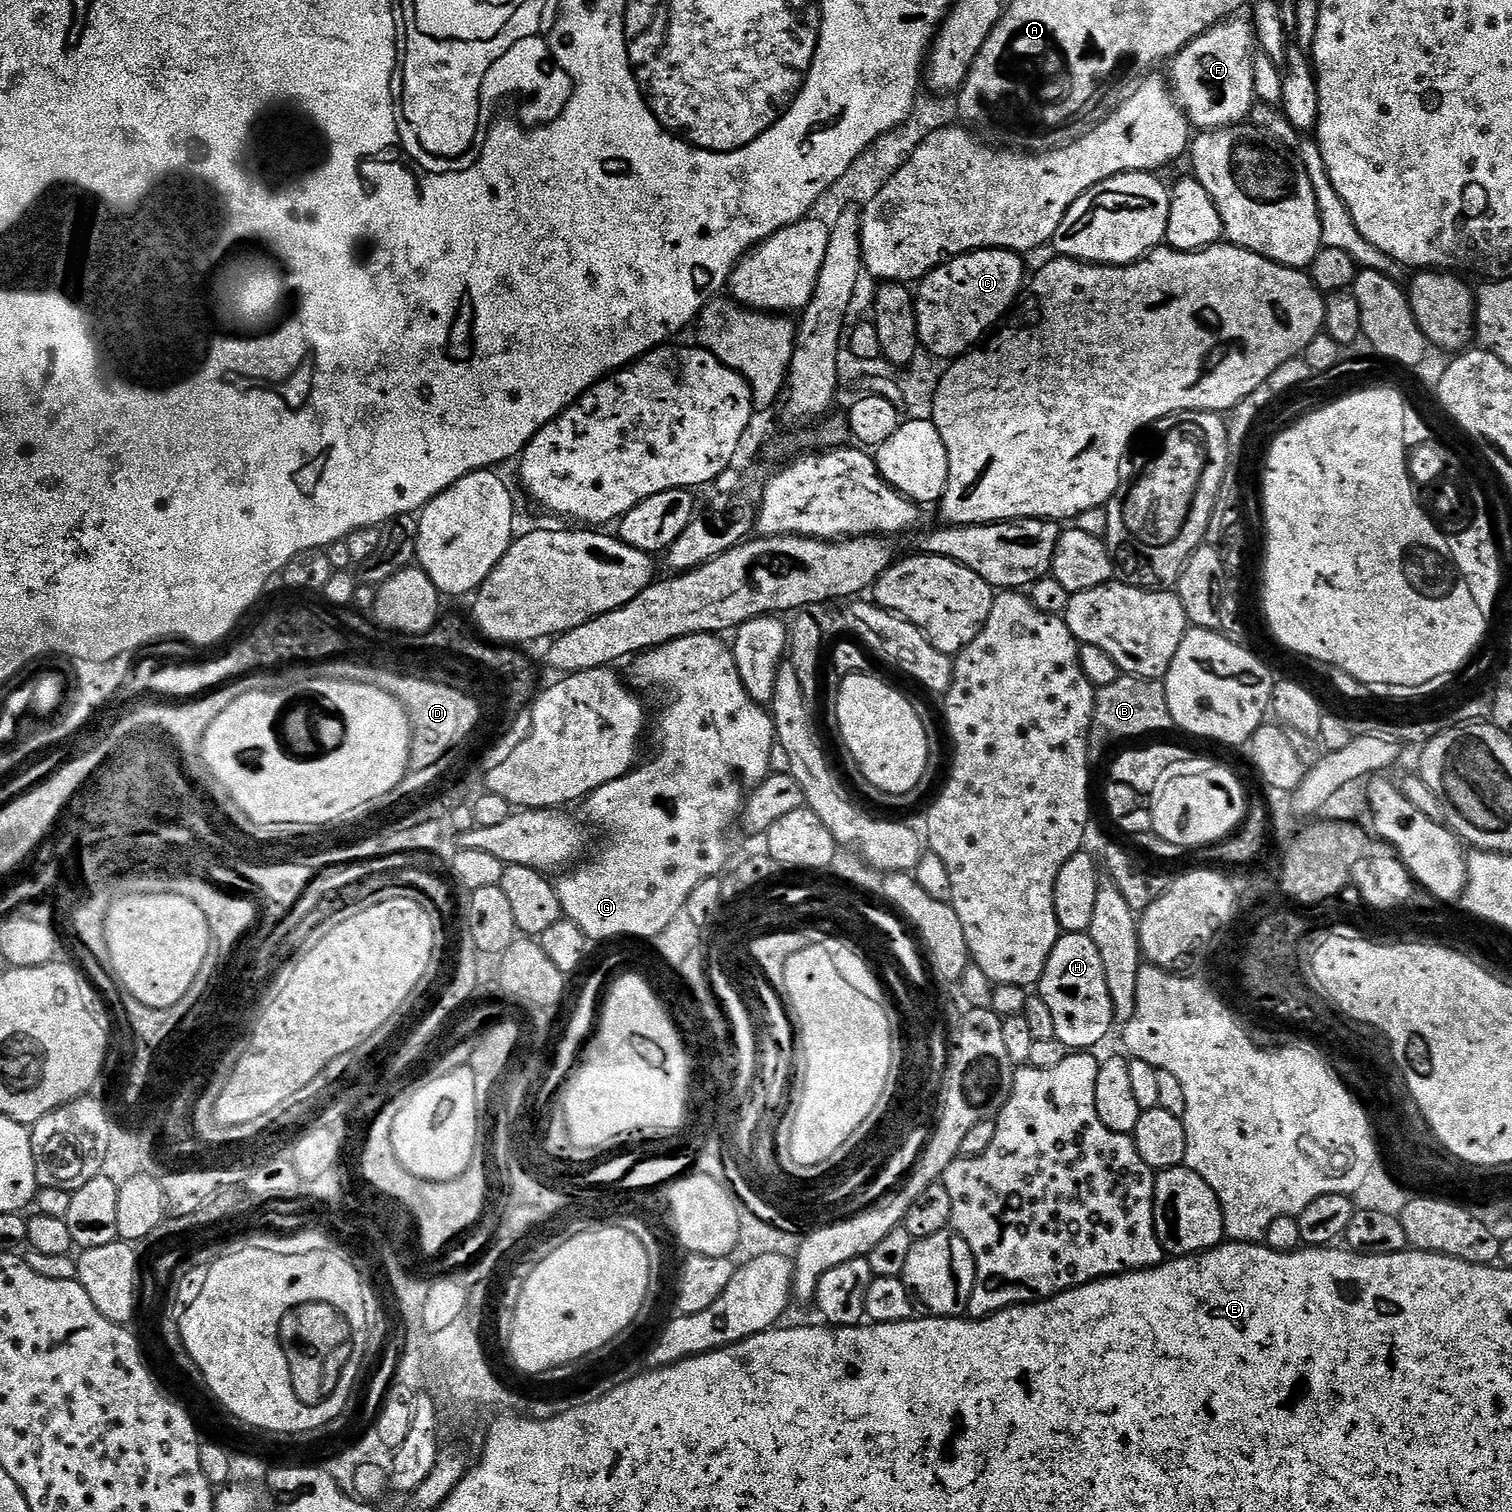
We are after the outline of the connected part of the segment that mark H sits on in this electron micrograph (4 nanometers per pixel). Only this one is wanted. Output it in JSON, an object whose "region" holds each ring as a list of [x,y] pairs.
{"region":[[[1065,932],[1061,935],[1060,941],[1054,946],[1054,950],[1050,954],[1050,958],[1046,962],[1046,970],[1042,974],[1038,985],[1038,994],[1046,1002],[1046,1006],[1050,1006],[1050,1015],[1054,1017],[1054,1030],[1056,1031],[1056,1039],[1064,1043],[1070,1050],[1092,1050],[1095,1044],[1100,1044],[1108,1036],[1108,1031],[1114,1028],[1112,1019],[1112,1003],[1110,1002],[1110,990],[1106,990],[1106,970],[1102,970],[1102,958],[1098,954],[1098,946],[1094,946],[1091,936],[1082,932]]]}

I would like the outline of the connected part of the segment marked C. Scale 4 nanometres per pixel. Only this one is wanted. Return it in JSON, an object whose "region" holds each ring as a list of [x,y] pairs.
{"region":[[[979,248],[976,252],[953,256],[933,268],[919,281],[914,296],[921,345],[925,349],[928,347],[934,355],[941,356],[944,362],[977,347],[1007,314],[1020,287],[1023,284],[1025,287],[1024,260],[1021,253],[1009,252],[1006,248]]]}

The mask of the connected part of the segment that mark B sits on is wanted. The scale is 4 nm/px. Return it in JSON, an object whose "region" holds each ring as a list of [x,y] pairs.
{"region":[[[1122,674],[1110,686],[1099,689],[1096,709],[1092,715],[1092,731],[1088,733],[1088,759],[1096,762],[1104,756],[1111,740],[1128,740],[1131,736],[1148,736],[1151,732],[1164,732],[1173,727],[1166,690],[1159,680]]]}

